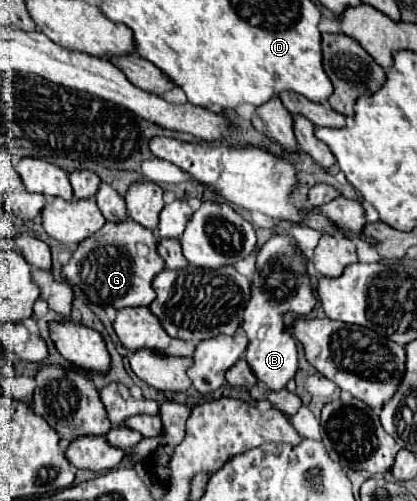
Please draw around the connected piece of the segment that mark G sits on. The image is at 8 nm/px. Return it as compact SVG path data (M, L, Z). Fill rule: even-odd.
M132 219L122 223L106 223L100 231L86 237L72 253L68 265L62 267L62 277L78 285L90 303L100 309L114 307L148 307L154 301L152 279L164 269L162 259L156 255L156 237Z

